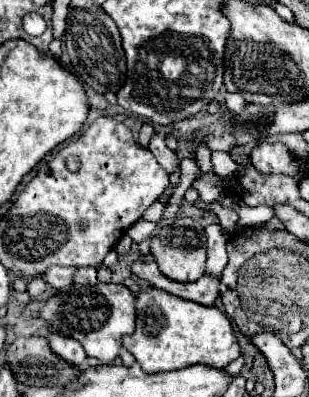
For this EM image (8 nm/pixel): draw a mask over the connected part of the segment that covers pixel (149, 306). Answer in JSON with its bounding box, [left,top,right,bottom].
[124,287,240,373]

